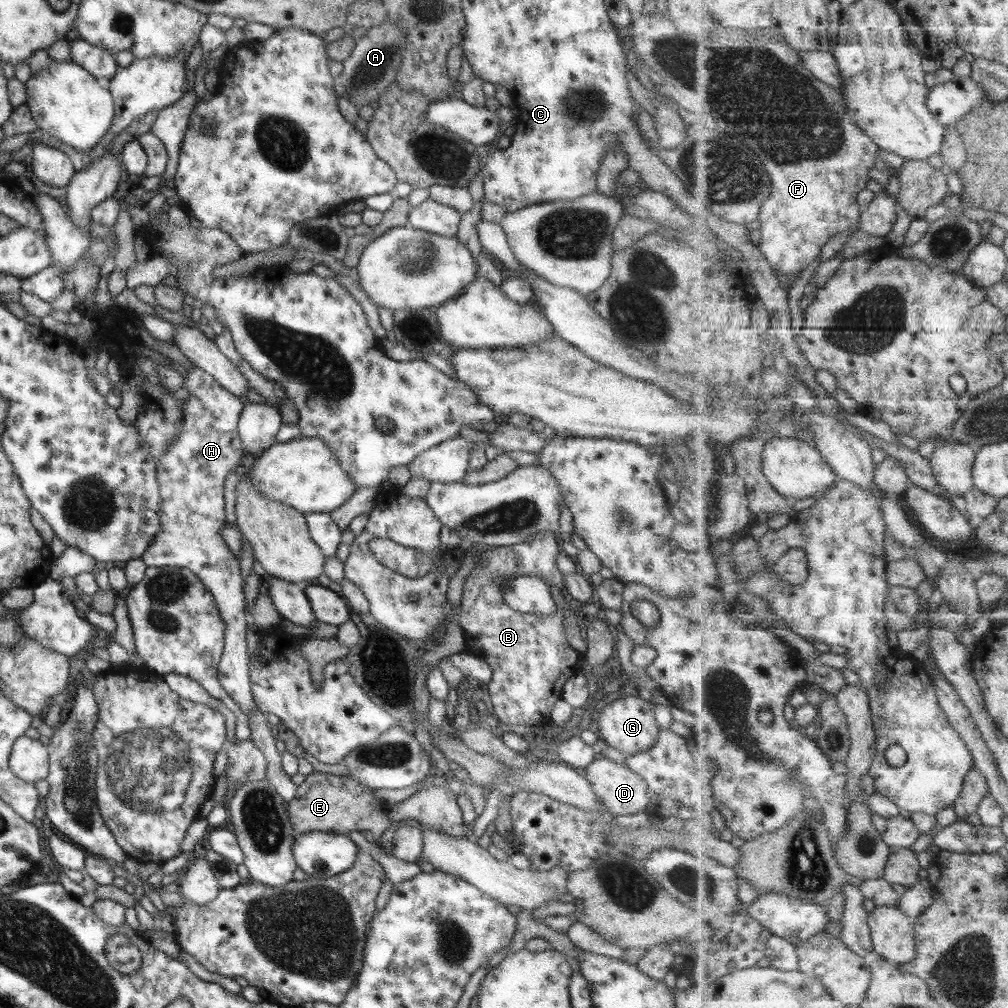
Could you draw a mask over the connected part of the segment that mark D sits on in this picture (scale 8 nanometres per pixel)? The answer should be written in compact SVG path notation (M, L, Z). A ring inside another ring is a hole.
M594 758L584 768L584 779L591 785L600 805L615 818L619 815L632 815L645 810L648 805L646 784L624 764L615 764L607 758Z

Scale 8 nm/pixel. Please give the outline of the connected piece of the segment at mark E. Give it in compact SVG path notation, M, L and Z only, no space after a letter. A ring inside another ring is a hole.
M312 770L296 786L294 797L286 803L289 822L294 834L313 831L346 835L353 830L369 830L378 842L381 833L388 827L396 828L395 822L386 818L383 804L373 797L372 790L348 776L320 773Z

